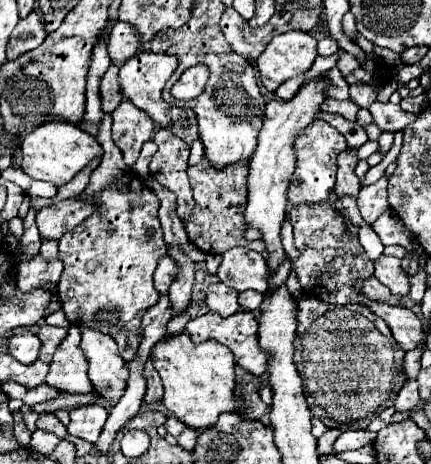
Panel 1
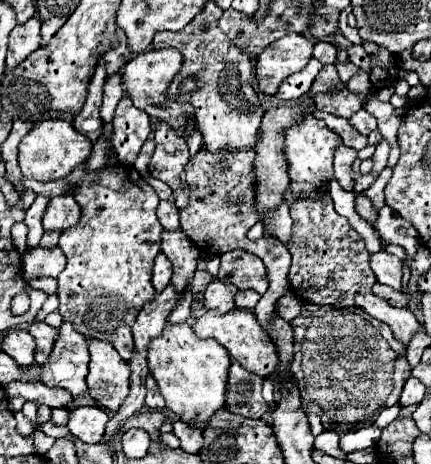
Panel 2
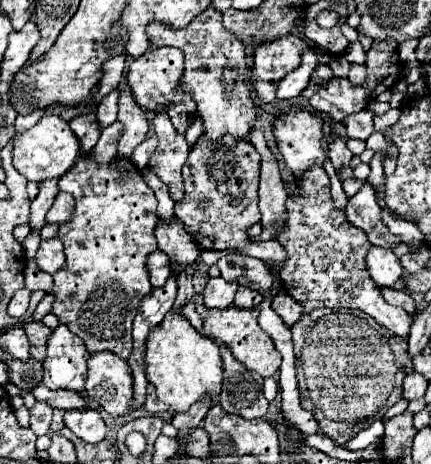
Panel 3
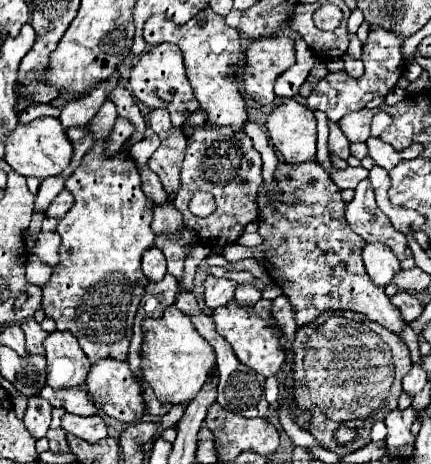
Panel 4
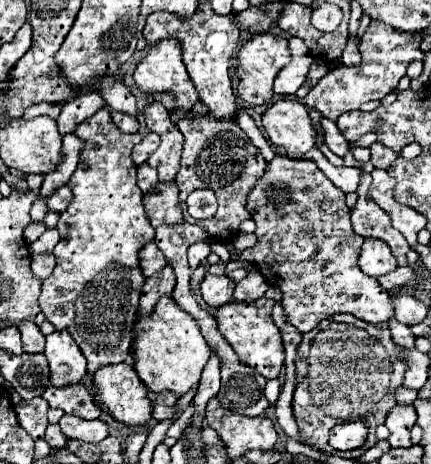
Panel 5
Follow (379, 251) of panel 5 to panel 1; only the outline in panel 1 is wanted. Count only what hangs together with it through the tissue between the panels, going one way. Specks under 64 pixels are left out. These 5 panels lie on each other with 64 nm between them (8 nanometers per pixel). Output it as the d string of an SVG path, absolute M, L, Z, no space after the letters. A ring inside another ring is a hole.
M380 256L376 262L374 262L374 276L390 288L392 294L404 298L408 296L410 292L410 284L408 284L408 276L406 272L402 270L400 266L400 260L394 258L394 256Z

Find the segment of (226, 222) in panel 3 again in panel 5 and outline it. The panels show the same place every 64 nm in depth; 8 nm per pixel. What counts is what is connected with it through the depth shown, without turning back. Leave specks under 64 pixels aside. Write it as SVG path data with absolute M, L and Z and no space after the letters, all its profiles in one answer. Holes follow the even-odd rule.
M186 114L178 122L178 130L184 134L184 152L180 170L176 176L176 184L180 188L180 206L184 210L184 222L198 224L210 234L212 242L228 242L236 232L228 232L228 226L240 226L246 218L250 218L246 210L246 198L248 192L256 186L256 180L260 180L260 174L266 170L266 162L260 154L260 150L250 142L250 138L244 134L244 130L230 120L216 120L210 114L204 116L192 116ZM196 188L212 188L218 196L218 214L208 220L196 220L186 212L186 198Z

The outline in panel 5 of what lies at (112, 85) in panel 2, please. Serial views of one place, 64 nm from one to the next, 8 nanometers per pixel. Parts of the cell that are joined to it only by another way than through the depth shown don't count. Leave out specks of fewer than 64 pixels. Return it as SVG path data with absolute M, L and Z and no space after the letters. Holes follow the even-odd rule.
M96 112L86 122L78 124L74 130L86 146L80 154L80 164L72 178L68 180L68 188L74 194L72 204L62 212L58 220L60 242L54 248L56 268L42 282L40 308L46 314L46 320L54 324L56 330L68 330L80 350L88 360L88 378L104 366L124 362L132 342L132 326L136 322L138 300L144 286L144 274L140 270L140 248L154 240L154 228L148 224L148 216L142 204L142 190L136 184L136 164L130 158L132 148L142 140L140 134L122 134L112 122L110 112Z

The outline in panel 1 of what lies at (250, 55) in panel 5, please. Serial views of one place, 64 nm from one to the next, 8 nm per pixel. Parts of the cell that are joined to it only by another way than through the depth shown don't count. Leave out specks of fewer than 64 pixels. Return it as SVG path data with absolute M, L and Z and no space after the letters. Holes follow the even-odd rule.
M284 32L266 46L256 60L256 68L266 90L274 92L292 76L300 76L312 68L318 40L308 32Z

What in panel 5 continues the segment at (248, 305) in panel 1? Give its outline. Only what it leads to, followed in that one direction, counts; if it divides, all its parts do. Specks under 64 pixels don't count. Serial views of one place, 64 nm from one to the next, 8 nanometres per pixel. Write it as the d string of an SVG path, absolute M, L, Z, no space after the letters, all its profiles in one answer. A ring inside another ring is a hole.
M250 270L248 276L242 282L236 284L234 300L238 300L238 302L254 302L254 300L262 298L266 290L268 290L268 282L264 280L264 276L258 270Z

